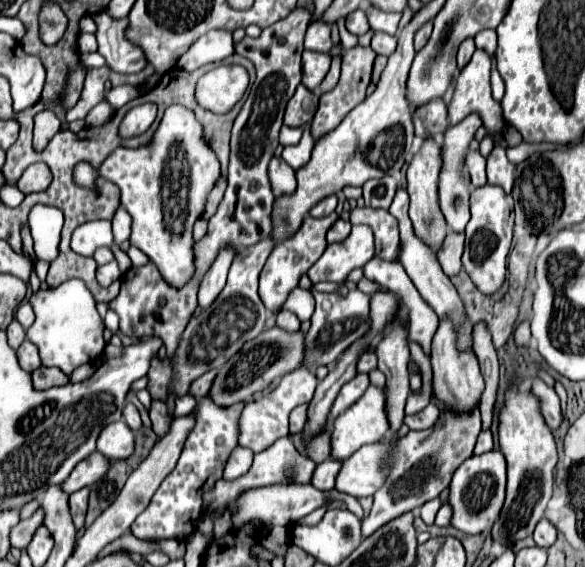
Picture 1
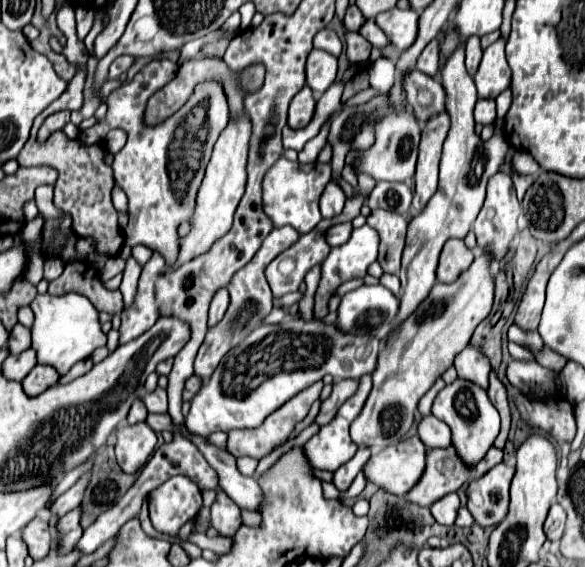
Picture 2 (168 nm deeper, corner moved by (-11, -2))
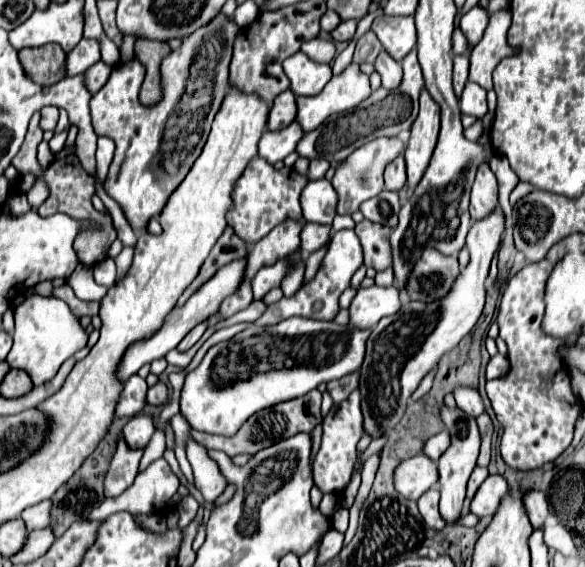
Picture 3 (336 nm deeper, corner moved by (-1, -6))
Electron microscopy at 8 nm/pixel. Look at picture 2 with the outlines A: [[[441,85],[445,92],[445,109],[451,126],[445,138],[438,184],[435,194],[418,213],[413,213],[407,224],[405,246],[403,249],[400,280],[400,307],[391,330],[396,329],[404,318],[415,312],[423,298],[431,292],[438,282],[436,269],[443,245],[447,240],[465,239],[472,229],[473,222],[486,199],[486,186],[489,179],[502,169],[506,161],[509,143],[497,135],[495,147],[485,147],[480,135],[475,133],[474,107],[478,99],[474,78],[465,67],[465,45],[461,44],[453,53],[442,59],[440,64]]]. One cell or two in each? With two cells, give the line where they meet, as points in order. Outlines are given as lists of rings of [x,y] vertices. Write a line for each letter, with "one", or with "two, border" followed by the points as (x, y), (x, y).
A: one

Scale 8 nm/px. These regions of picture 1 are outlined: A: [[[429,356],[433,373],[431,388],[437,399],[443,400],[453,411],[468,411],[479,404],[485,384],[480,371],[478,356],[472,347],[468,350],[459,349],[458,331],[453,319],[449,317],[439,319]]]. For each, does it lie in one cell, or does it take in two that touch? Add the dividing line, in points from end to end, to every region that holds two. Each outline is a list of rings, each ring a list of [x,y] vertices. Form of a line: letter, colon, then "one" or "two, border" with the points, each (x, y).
A: one

